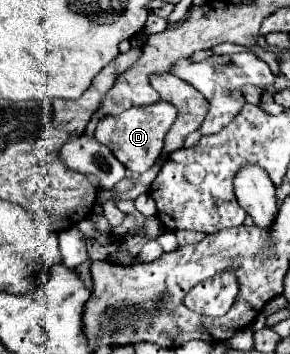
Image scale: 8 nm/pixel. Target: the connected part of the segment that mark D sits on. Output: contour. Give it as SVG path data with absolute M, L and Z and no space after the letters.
M160 100L156 104L148 104L148 106L138 106L138 108L130 108L118 116L102 116L98 120L94 138L106 146L110 146L110 150L114 152L114 156L132 172L146 172L154 166L154 162L158 160L158 156L162 154L162 146L164 146L164 136L168 134L168 130L172 128L174 120L176 120L178 112L174 110L174 106L170 106L168 102Z

